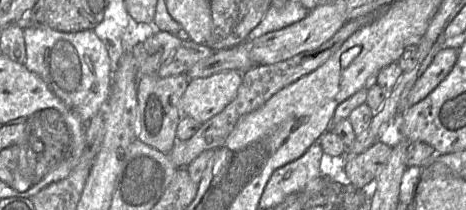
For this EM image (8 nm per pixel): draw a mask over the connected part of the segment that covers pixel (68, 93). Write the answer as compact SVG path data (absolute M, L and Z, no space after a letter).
M23 23L26 48L25 67L37 74L49 89L61 99L87 124L99 111L104 110L109 98L112 83L111 59L103 42L95 35L94 30L80 32L59 32L44 26Z

